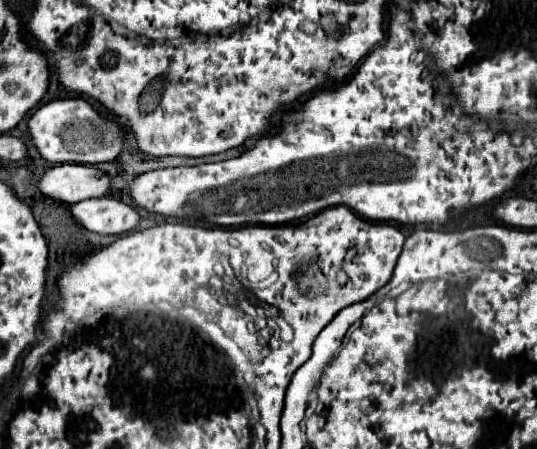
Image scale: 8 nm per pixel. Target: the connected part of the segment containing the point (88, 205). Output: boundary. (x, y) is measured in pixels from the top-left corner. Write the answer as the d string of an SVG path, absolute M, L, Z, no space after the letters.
M108 197L74 203L70 205L70 211L74 219L80 221L88 231L102 235L122 235L132 231L140 221L140 215L134 207Z

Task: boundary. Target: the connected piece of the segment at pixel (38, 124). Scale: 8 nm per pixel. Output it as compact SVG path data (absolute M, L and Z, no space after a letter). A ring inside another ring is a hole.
M54 99L32 113L28 119L30 141L42 159L50 163L102 163L120 155L124 145L124 133L116 121L104 119L84 99ZM68 123L68 139L66 139Z

